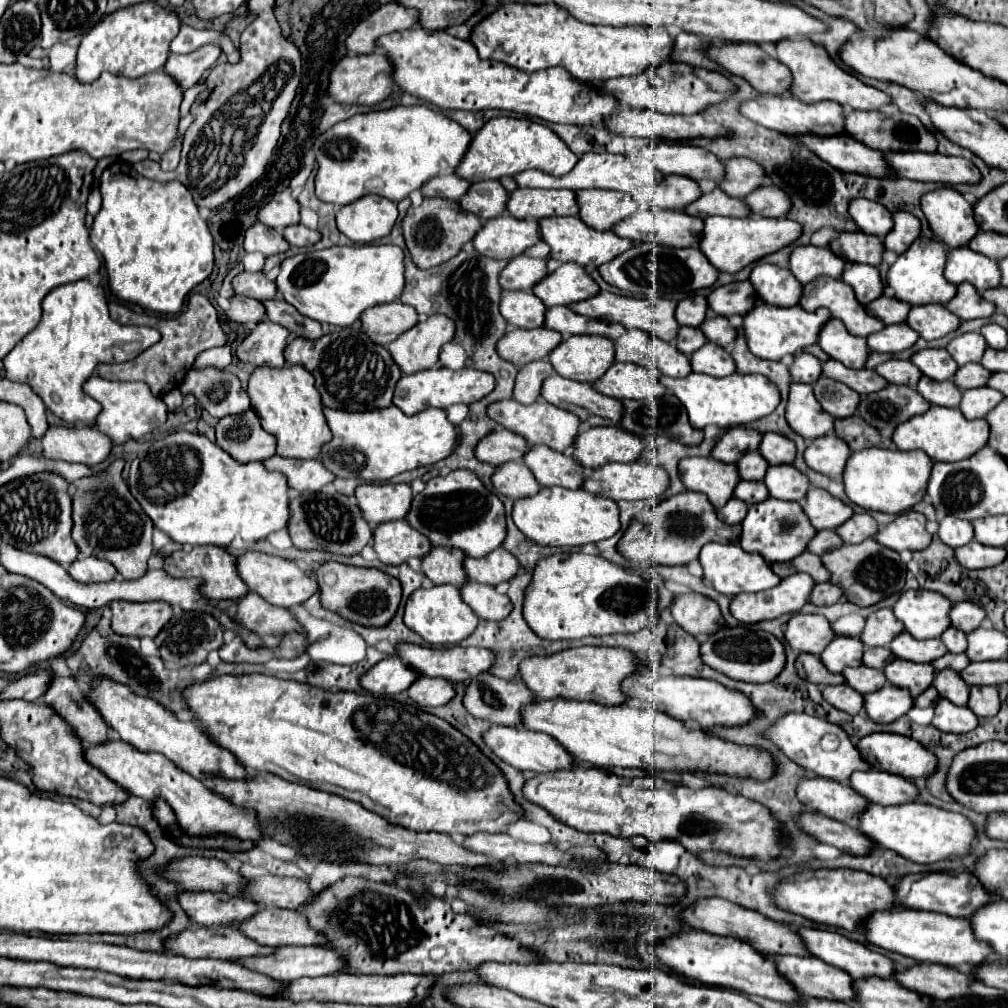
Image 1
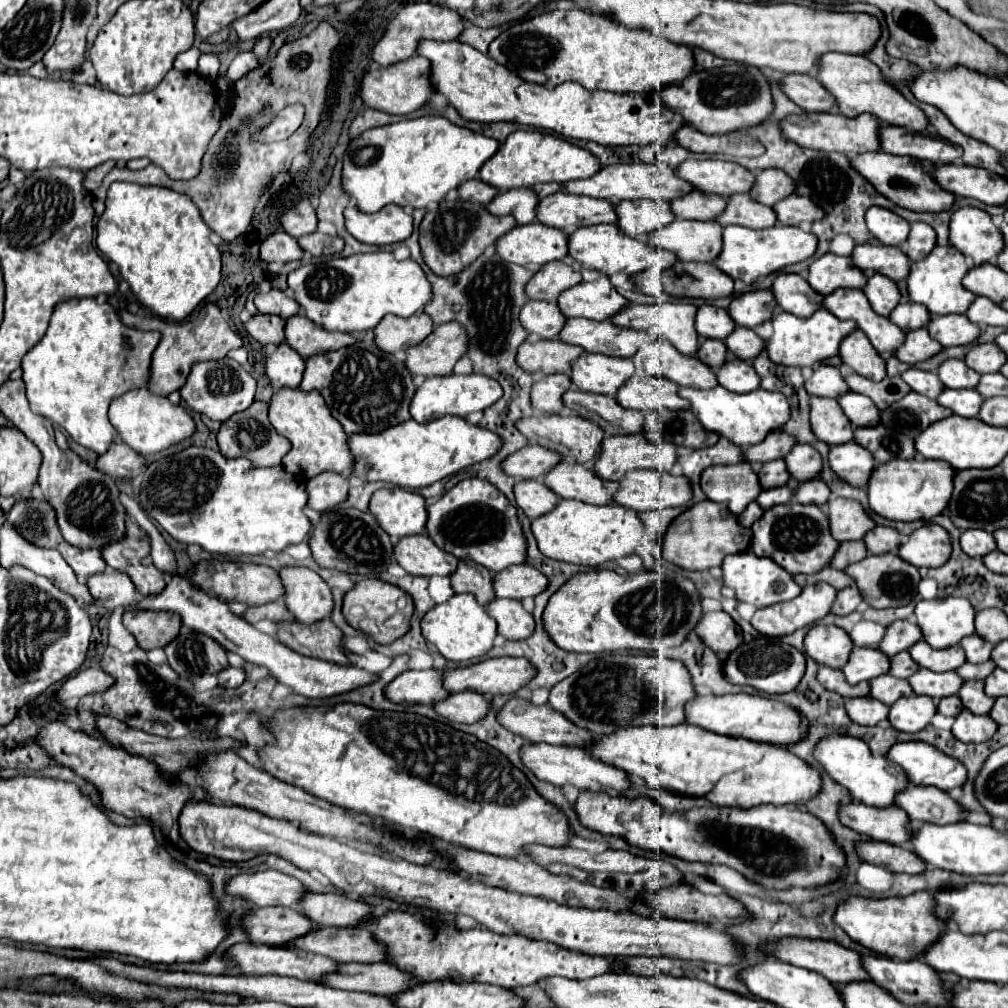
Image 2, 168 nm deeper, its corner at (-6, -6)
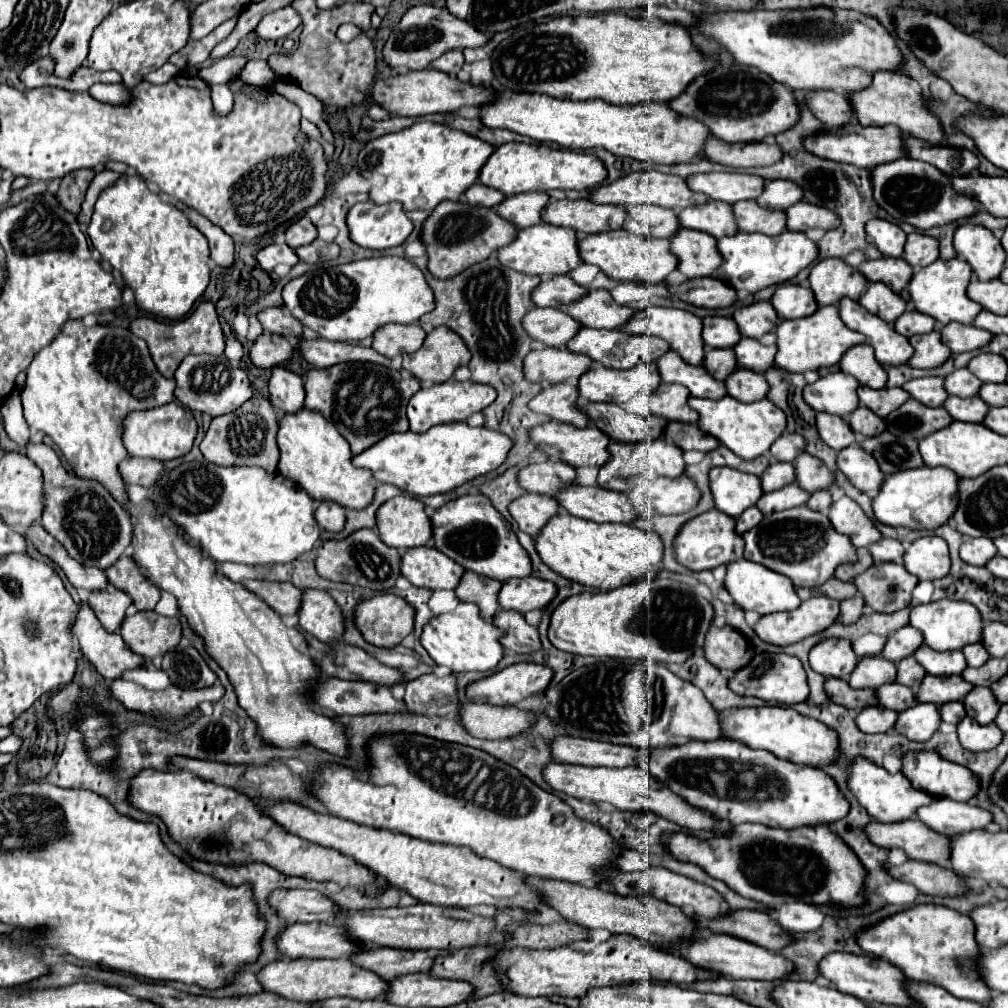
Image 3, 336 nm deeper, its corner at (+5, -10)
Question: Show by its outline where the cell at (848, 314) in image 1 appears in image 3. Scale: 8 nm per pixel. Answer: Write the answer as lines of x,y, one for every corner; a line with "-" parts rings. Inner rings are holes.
843,298
839,302
839,316
851,330
867,336
869,344
875,348
877,360
885,368
901,366
911,360
915,350
909,338
897,334
889,322
879,320
879,316
867,312
859,302

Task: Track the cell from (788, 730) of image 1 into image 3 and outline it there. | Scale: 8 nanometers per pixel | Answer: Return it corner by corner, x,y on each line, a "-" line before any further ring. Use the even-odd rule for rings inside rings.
857,758
849,770
849,788
851,792
857,796
857,800
867,808
869,816
877,822
885,822
885,824
893,824
893,820
909,820
915,818
915,812
923,806
923,804
931,804
931,800
935,800
935,796
929,796
927,792
915,790
911,786
911,782
901,774
889,774
885,768
865,760
865,758

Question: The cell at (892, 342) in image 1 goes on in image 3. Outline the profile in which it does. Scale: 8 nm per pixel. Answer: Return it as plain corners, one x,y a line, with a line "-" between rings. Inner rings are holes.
933,330
929,334
911,336
909,342
915,348
913,358
909,360
909,366
913,366
913,368
937,368
951,356
951,350
947,346
943,346
937,330

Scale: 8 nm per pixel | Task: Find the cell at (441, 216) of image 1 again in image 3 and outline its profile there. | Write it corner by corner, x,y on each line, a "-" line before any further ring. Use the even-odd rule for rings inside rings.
443,202
439,204
427,222
423,224
421,238
427,244
429,254
429,272
435,278
451,278
471,264
483,262
489,258
495,250
507,246
511,240
515,240
517,228
503,220
495,208
483,208
483,206
469,206
461,202

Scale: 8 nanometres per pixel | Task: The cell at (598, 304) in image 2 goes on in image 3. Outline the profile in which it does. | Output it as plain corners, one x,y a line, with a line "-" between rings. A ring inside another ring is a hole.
591,290
587,296
569,306
569,314
587,328
621,328
635,310
617,304
607,290

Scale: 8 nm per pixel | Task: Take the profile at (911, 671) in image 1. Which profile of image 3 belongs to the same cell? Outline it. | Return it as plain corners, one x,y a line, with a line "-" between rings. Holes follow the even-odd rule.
927,674
917,690
919,702
933,702
933,704
947,704
955,700
963,700
967,692
971,692
971,686
963,676
931,676

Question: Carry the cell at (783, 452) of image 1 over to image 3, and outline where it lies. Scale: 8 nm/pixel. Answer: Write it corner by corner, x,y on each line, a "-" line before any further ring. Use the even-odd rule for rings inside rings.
807,452
797,456
795,470
797,470
797,484
807,492
829,490
831,484
835,482
835,474
819,458

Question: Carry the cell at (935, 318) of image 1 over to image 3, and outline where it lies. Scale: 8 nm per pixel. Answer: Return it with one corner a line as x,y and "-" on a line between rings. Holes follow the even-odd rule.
951,322
945,328
941,328
941,336
943,336
943,344
947,344
953,352
971,352
987,346
993,340
991,332
959,322

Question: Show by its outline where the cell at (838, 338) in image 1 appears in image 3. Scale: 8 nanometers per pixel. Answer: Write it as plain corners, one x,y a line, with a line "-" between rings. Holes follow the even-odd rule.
857,344
849,348
841,360
841,370
855,376
863,386
883,388
887,384
887,372
875,360
875,350
869,344

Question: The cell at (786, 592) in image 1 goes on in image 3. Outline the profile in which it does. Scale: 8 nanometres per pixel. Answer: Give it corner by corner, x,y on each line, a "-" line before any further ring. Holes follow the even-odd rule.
815,596
805,600
797,610
767,614
755,626
761,640
777,646
789,646
819,634
839,616
839,602
827,596

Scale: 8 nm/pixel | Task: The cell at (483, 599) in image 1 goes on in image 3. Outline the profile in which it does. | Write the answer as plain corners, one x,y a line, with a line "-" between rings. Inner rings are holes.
501,610
501,612
497,612
493,622
495,622
495,626
499,626
507,632
507,636
501,640
501,644
507,650
515,650
519,654
533,654
541,648
539,630
535,626
527,624
523,614

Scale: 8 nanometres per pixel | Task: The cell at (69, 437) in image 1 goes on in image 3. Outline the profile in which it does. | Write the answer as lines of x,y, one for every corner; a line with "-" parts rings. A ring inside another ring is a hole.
131,458
121,462
119,466
121,476
127,484
139,484
145,488
151,488
157,484
159,476
165,472
163,462
151,460
151,458

